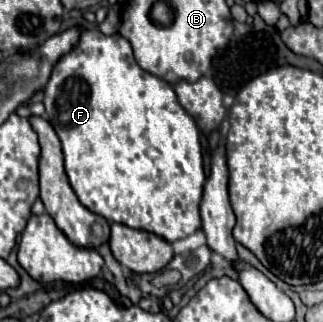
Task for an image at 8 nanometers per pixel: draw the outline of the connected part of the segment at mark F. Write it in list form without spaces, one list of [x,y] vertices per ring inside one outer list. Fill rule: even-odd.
[[[84,30],[78,44],[56,62],[44,88],[44,106],[44,118],[54,126],[62,142],[70,186],[88,210],[108,222],[152,232],[166,242],[186,238],[200,228],[198,206],[206,180],[200,130],[192,116],[180,108],[172,86],[138,66],[126,38],[120,34],[104,36],[100,30]]]

